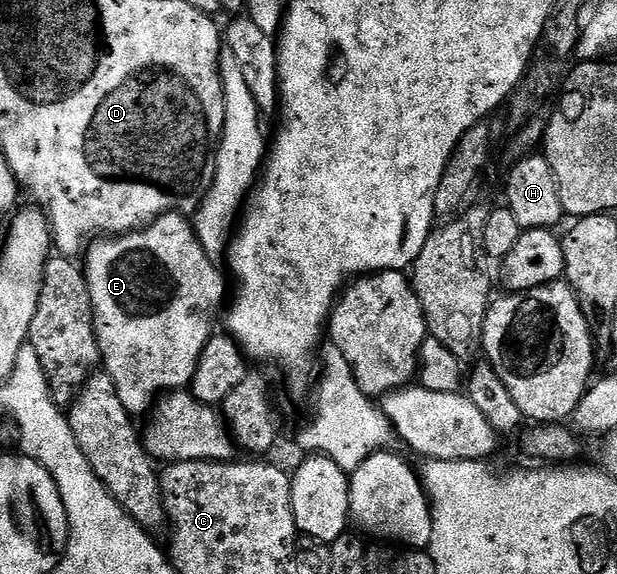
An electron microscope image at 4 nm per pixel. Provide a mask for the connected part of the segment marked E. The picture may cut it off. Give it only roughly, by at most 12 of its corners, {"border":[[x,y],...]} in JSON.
{"border":[[176,212],[85,249],[131,414],[185,389],[226,288]]}

